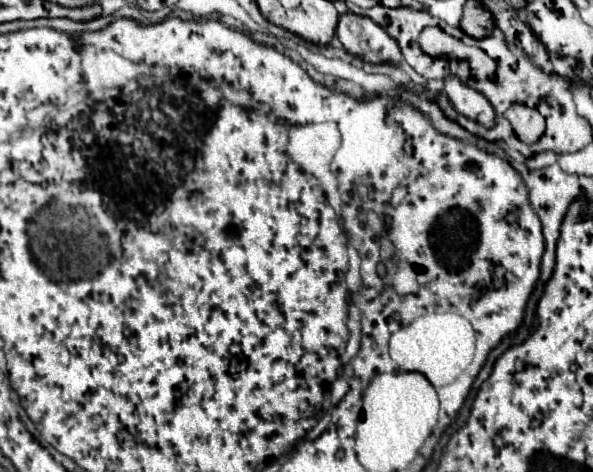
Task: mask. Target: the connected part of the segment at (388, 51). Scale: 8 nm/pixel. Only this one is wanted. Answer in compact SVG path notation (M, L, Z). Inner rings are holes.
M346 12L338 18L336 36L342 42L342 46L372 64L380 62L394 62L398 64L402 60L398 42L390 38L374 20L368 16L358 16L354 12Z

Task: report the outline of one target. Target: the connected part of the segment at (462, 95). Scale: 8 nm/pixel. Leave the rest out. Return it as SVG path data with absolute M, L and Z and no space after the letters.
M448 76L444 80L442 90L444 90L446 98L456 108L458 114L462 114L462 116L466 116L470 120L476 120L476 122L480 122L484 126L494 124L494 108L478 90L466 86L456 76Z

